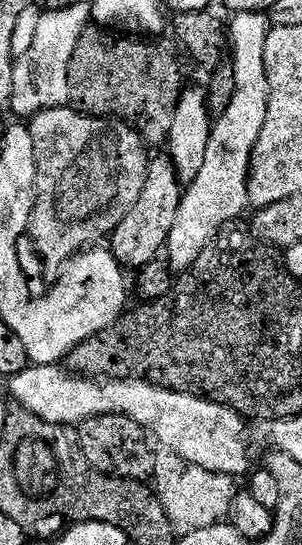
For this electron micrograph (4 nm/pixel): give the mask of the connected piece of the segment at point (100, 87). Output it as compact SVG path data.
M94 24L88 25L87 30L81 32L81 40L77 40L77 48L73 48L73 60L69 60L69 88L71 89L70 101L82 113L90 114L92 118L110 118L112 120L126 122L132 130L137 131L143 137L144 143L148 147L154 148L154 146L162 147L166 143L167 137L169 136L169 128L173 128L173 116L177 112L177 104L179 103L179 97L183 95L185 83L183 83L183 74L179 71L178 60L165 47L154 46L151 42L154 41L144 40L139 36L120 36L110 29Z

